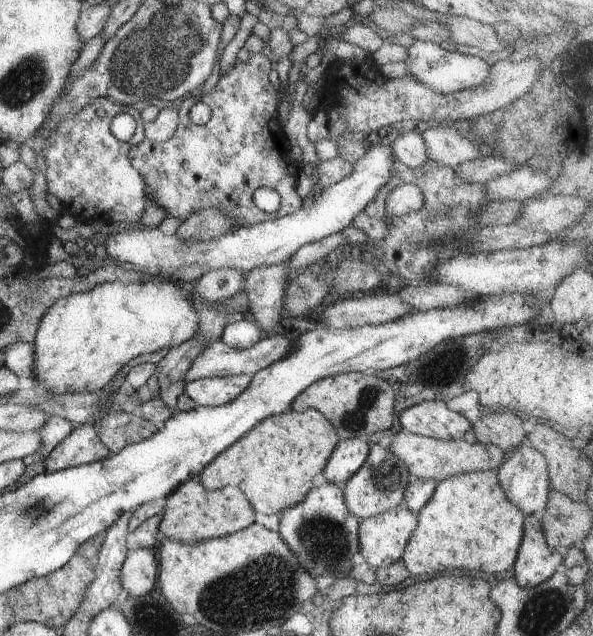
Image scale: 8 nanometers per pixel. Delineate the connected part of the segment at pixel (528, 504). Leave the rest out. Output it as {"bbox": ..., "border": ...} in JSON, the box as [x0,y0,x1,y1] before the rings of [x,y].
{"bbox":[497,443,551,515],"border":[[[527,443],[506,453],[506,458],[497,469],[498,480],[508,500],[525,515],[543,513],[551,491],[546,457]]]}

